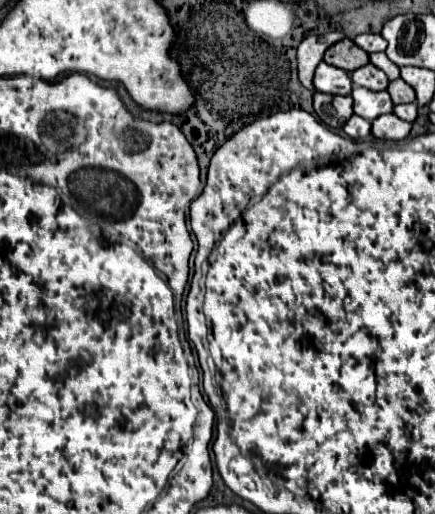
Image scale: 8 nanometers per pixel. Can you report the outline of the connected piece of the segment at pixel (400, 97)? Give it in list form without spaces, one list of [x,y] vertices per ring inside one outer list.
[[[398,78],[398,80],[394,80],[394,82],[388,84],[388,94],[392,96],[392,102],[394,102],[394,104],[416,102],[416,94],[414,94],[414,90],[412,90],[402,78]]]

